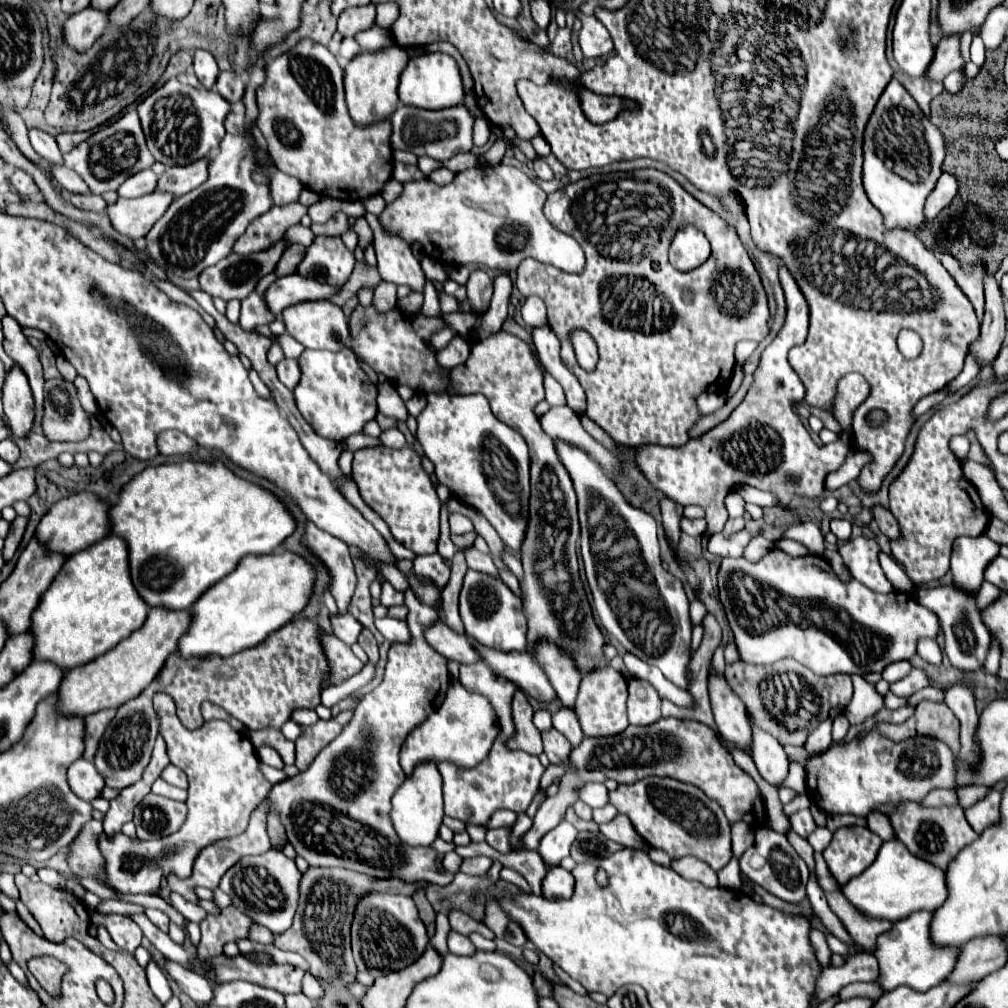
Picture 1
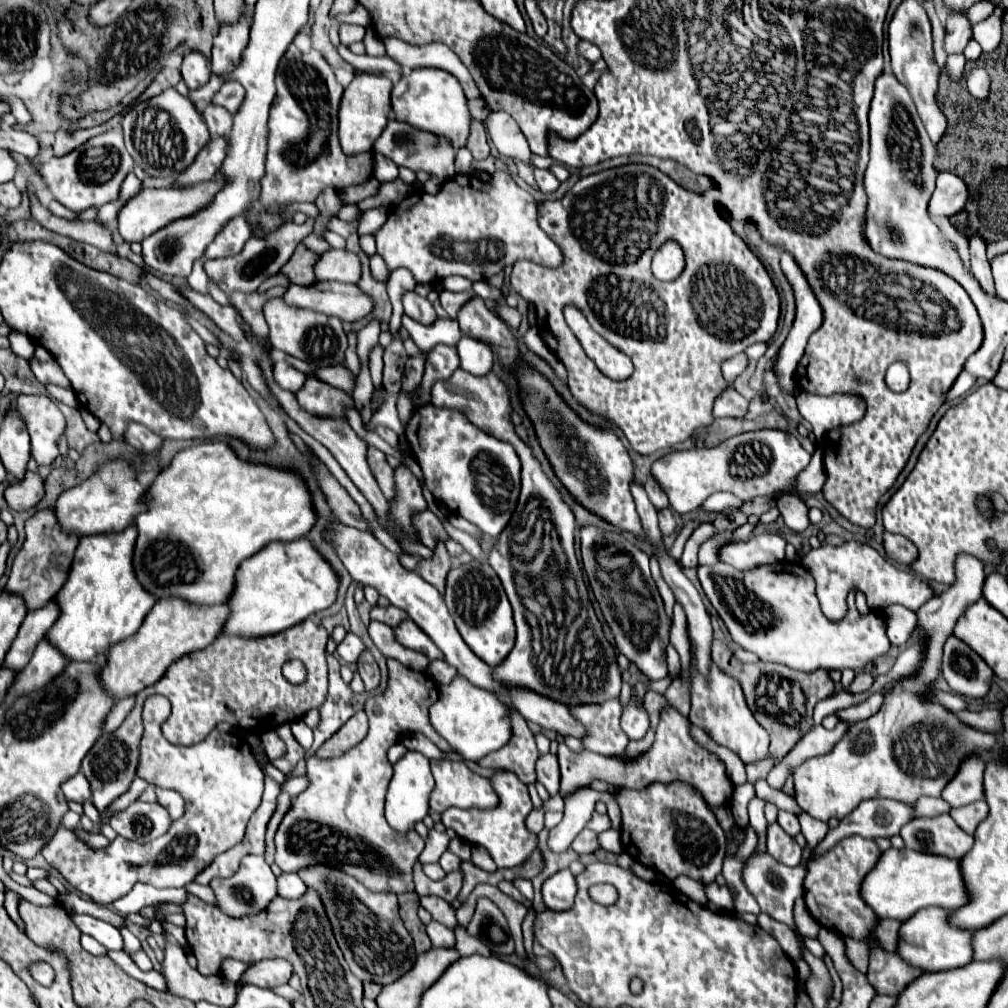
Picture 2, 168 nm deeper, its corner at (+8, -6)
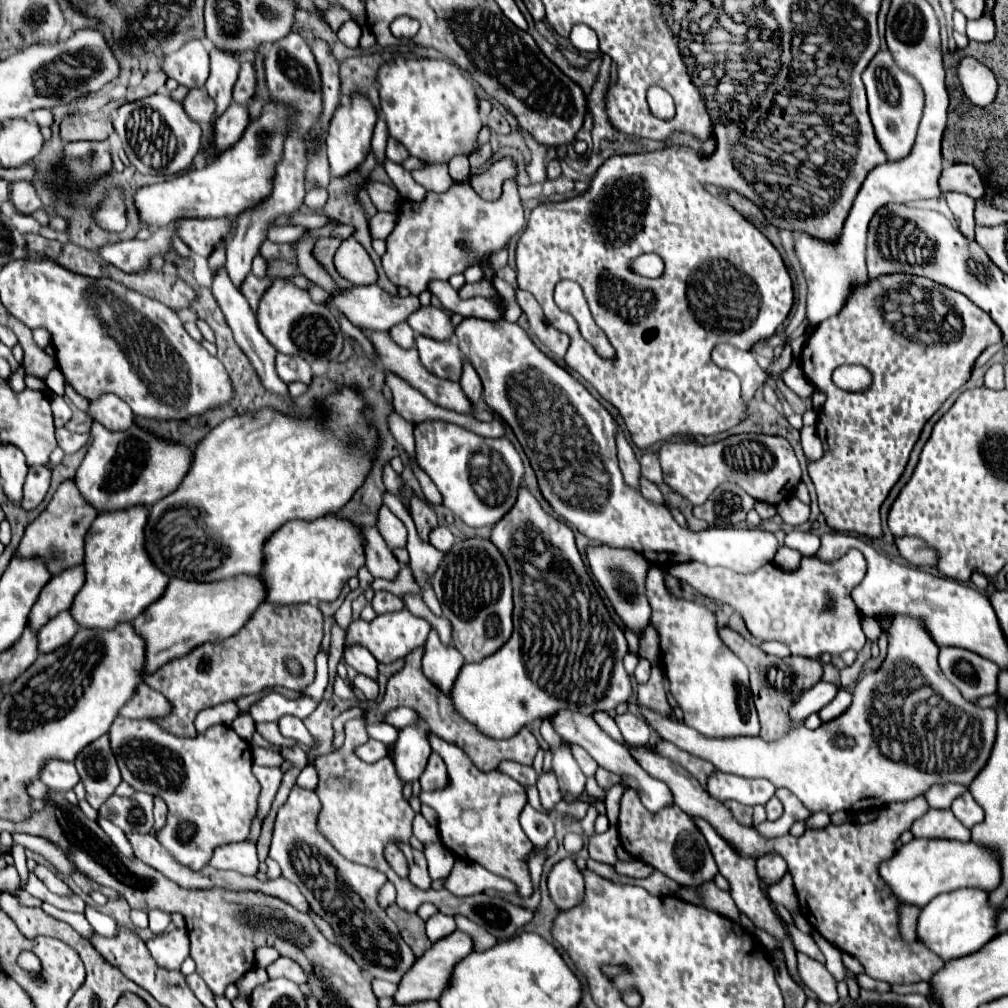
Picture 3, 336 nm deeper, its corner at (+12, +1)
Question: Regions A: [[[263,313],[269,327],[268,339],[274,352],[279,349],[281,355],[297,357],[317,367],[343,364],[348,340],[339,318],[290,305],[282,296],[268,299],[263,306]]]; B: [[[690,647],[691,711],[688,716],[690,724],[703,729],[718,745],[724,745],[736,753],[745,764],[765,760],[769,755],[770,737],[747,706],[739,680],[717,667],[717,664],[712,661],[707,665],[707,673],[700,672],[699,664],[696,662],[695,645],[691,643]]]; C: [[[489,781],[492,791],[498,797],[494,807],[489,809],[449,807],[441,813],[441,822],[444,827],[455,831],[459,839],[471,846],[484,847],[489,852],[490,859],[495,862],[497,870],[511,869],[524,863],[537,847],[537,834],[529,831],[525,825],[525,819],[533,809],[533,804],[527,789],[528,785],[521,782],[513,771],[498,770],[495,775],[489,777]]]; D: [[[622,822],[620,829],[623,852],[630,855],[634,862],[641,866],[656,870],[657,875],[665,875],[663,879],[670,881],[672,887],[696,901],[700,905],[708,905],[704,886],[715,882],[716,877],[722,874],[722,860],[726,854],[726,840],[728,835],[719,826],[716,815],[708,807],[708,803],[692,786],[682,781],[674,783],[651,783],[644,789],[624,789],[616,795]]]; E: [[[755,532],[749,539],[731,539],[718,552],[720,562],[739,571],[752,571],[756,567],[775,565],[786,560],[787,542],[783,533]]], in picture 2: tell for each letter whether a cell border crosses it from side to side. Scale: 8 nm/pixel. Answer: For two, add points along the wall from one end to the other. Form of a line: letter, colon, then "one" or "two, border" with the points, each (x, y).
A: one
B: one
C: one
D: two, border (671, 883), (678, 876), (685, 875), (704, 885)
E: one

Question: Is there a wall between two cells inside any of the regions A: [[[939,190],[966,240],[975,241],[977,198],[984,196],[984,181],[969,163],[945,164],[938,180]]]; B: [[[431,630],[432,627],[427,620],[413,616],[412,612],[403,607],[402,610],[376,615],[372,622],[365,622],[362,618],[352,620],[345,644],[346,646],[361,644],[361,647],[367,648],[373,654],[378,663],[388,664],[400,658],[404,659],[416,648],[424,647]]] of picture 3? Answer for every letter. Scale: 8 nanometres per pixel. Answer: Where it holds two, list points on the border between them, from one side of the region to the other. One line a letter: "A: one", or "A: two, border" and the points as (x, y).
A: two, border (943, 196), (950, 191), (954, 191), (965, 193), (975, 201)
B: one

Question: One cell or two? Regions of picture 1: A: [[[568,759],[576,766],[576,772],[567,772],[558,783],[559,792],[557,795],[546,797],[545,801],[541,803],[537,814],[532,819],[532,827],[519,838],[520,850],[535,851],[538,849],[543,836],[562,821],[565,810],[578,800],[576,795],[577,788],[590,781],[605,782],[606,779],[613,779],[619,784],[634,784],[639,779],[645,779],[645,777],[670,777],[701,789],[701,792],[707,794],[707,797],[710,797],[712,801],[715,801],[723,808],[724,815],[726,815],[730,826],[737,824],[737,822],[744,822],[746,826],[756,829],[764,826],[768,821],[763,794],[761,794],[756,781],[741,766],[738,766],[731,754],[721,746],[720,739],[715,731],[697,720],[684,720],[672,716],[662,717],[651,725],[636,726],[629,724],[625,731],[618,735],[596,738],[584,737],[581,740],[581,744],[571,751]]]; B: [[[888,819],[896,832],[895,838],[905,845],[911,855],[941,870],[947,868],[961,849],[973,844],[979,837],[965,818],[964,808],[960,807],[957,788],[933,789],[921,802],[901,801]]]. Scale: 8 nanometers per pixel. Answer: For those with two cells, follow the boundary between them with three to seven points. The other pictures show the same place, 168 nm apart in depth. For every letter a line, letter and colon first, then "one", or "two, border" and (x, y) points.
A: one
B: two, border (919, 803), (939, 805), (959, 806)

